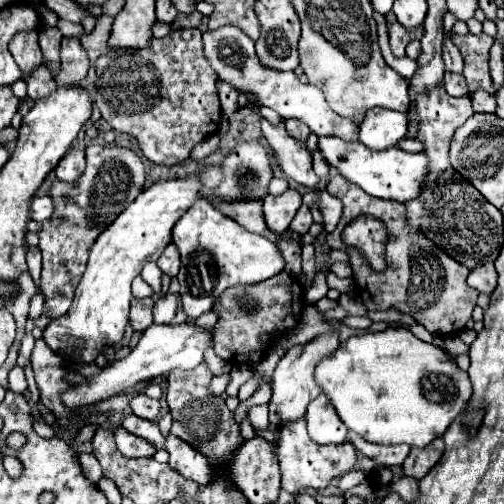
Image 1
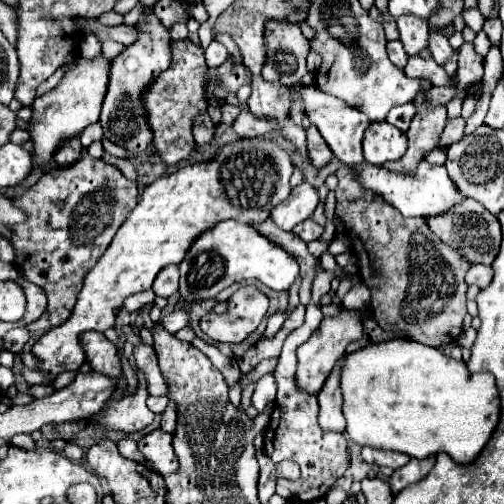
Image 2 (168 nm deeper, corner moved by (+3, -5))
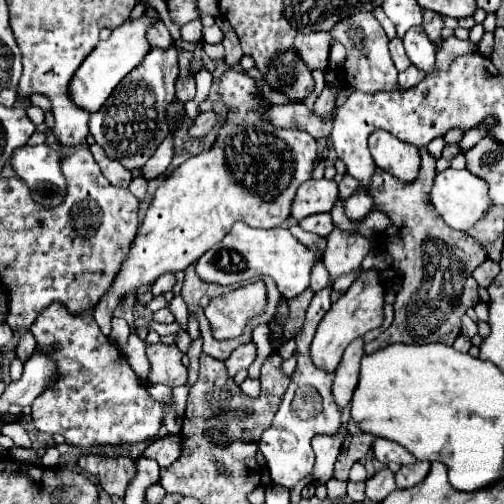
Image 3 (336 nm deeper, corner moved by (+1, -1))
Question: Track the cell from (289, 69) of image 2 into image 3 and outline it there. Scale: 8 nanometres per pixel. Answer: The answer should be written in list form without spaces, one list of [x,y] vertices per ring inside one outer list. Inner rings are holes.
[[[323,31],[311,33],[297,33],[293,41],[293,51],[303,59],[303,63],[313,69],[325,69],[329,59],[329,45],[333,37]]]

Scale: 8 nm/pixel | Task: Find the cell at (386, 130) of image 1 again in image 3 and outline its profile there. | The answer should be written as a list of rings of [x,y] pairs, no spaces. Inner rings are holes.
[[[377,129],[369,137],[369,151],[377,167],[393,173],[401,181],[413,181],[417,177],[419,149],[405,141],[399,141],[389,131]]]

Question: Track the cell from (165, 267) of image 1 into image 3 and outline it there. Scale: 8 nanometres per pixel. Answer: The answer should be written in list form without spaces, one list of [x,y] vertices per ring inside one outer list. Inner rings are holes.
[[[165,273],[165,275],[161,275],[153,285],[151,285],[151,293],[153,295],[161,295],[161,293],[167,293],[167,291],[171,291],[173,289],[173,285],[175,285],[175,273]]]

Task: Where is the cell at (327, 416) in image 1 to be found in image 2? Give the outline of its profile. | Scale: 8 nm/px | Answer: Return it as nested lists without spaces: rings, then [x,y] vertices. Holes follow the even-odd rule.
[[[341,357],[335,365],[335,369],[331,371],[331,375],[327,377],[323,389],[319,391],[319,425],[321,429],[333,429],[333,431],[345,431],[345,417],[341,413],[343,407],[343,395],[339,389],[339,373],[343,367],[345,357]]]

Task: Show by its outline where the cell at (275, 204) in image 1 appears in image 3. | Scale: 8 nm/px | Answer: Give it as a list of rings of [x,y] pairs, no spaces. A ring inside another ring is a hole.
[[[309,179],[299,185],[291,203],[291,219],[301,221],[315,213],[329,213],[337,201],[337,183],[327,179]]]

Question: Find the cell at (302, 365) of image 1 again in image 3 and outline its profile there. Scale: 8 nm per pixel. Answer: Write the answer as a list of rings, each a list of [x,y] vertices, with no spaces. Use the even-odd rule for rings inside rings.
[[[369,269],[369,271],[361,273],[361,277],[355,279],[355,283],[347,289],[347,293],[341,295],[339,301],[333,303],[331,309],[321,319],[315,339],[311,343],[313,365],[319,369],[325,369],[325,371],[335,371],[345,347],[353,339],[365,335],[367,331],[377,329],[381,323],[383,323],[383,287],[381,287],[379,273],[375,269]]]

